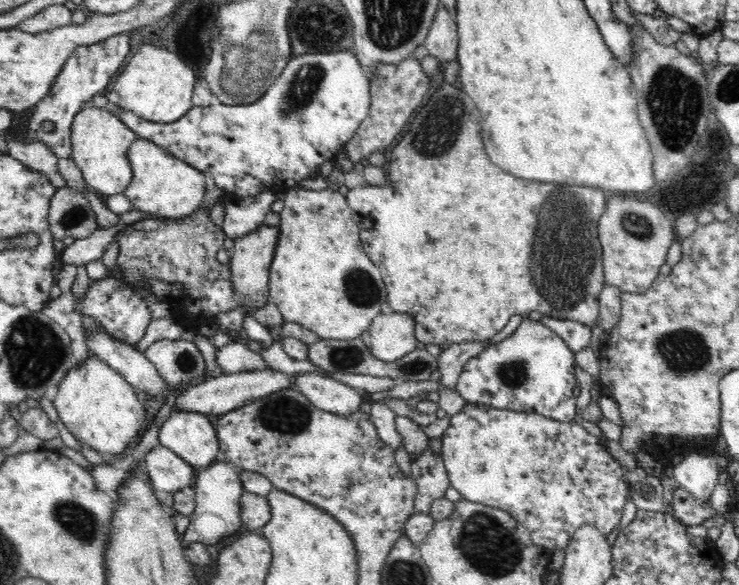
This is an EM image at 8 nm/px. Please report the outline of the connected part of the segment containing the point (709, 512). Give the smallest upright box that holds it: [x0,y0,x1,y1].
[672,486,719,527]

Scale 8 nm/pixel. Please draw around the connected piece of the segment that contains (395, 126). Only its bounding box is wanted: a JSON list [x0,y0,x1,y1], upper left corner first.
[345,54,430,164]

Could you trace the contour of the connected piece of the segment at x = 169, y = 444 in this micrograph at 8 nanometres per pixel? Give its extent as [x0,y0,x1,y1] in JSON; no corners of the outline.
[159,411,221,470]

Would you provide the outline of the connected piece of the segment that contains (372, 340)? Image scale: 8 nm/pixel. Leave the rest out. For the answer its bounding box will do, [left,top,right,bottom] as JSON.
[361,310,416,362]

